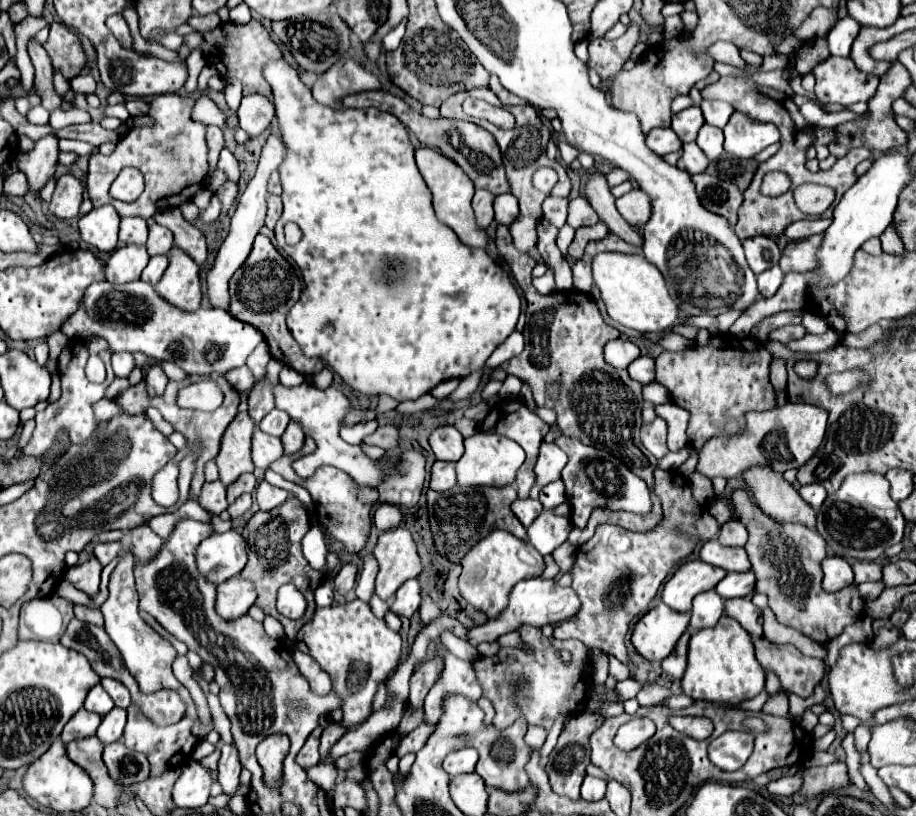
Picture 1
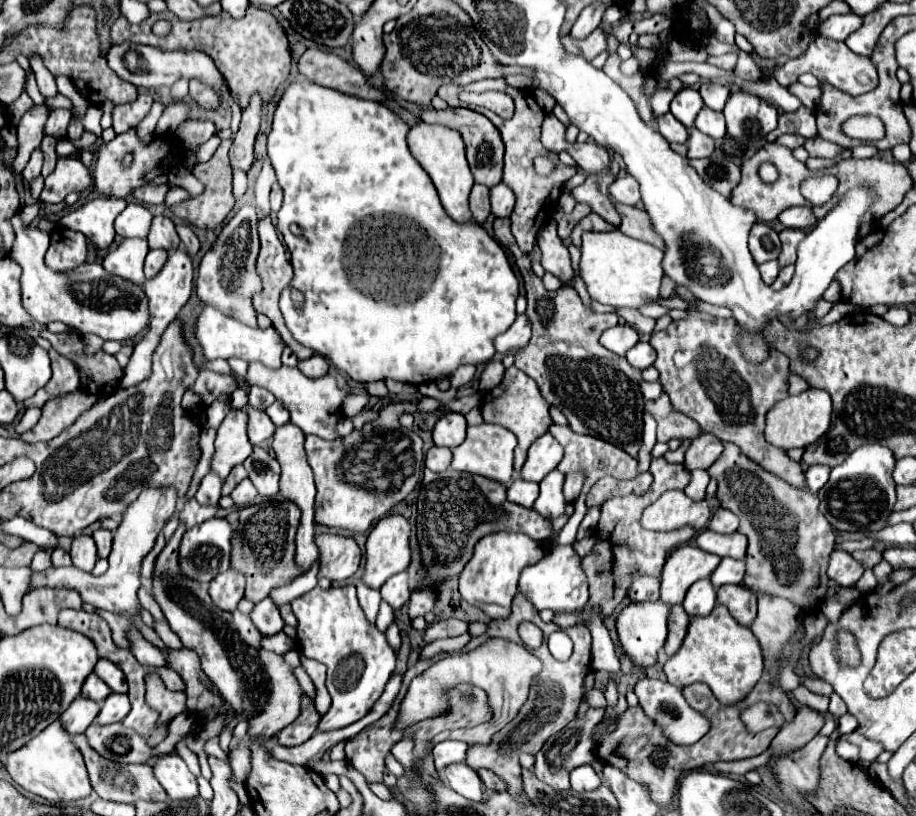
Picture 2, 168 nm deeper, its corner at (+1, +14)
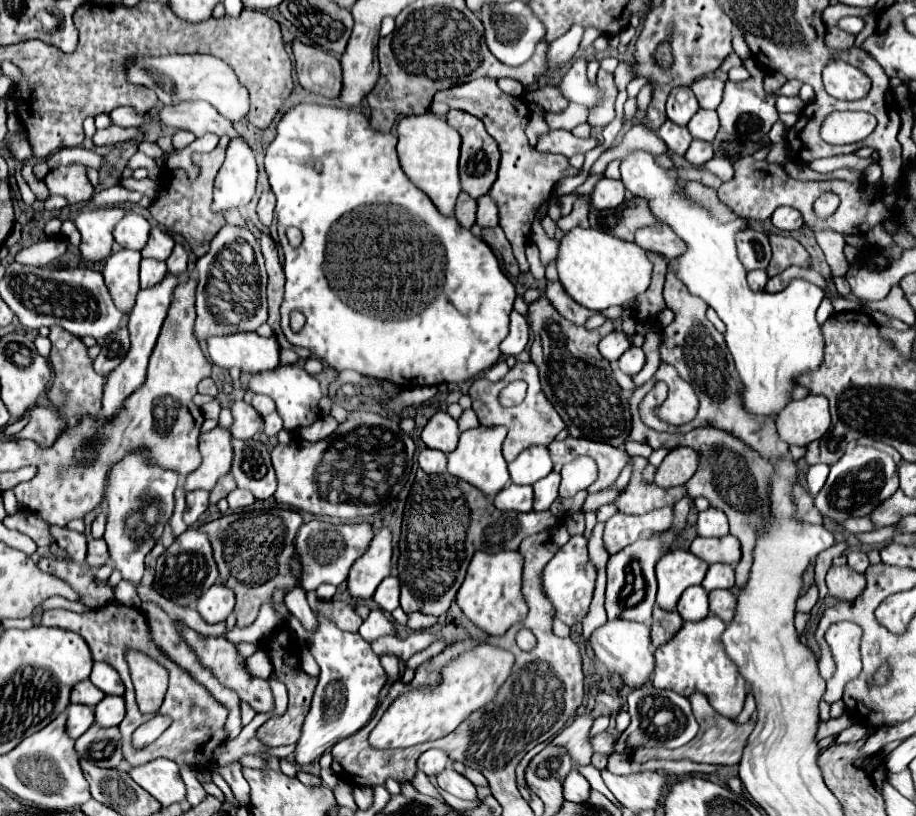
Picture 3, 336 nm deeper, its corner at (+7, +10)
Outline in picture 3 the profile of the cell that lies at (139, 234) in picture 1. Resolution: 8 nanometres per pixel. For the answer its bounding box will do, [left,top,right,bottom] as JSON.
[113,211,149,251]

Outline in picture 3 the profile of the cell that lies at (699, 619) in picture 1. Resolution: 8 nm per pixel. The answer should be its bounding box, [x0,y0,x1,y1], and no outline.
[677,585,709,621]

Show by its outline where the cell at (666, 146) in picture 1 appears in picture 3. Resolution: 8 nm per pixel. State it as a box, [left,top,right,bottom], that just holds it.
[657,121,693,155]

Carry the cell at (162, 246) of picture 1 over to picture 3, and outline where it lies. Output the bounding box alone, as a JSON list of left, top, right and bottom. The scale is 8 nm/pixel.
[141,227,175,261]

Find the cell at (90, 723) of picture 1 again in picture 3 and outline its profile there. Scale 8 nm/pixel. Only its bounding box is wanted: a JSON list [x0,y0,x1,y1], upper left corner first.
[67,705,93,739]

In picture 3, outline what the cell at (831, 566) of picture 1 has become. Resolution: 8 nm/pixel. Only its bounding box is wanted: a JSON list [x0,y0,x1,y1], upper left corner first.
[827,565,865,601]

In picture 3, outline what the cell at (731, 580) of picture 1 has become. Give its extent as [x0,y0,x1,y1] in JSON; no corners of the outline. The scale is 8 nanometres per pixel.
[701,563,735,591]

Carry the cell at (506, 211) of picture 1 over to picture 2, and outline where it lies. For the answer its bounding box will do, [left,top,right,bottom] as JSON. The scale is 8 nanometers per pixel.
[491,183,515,217]

